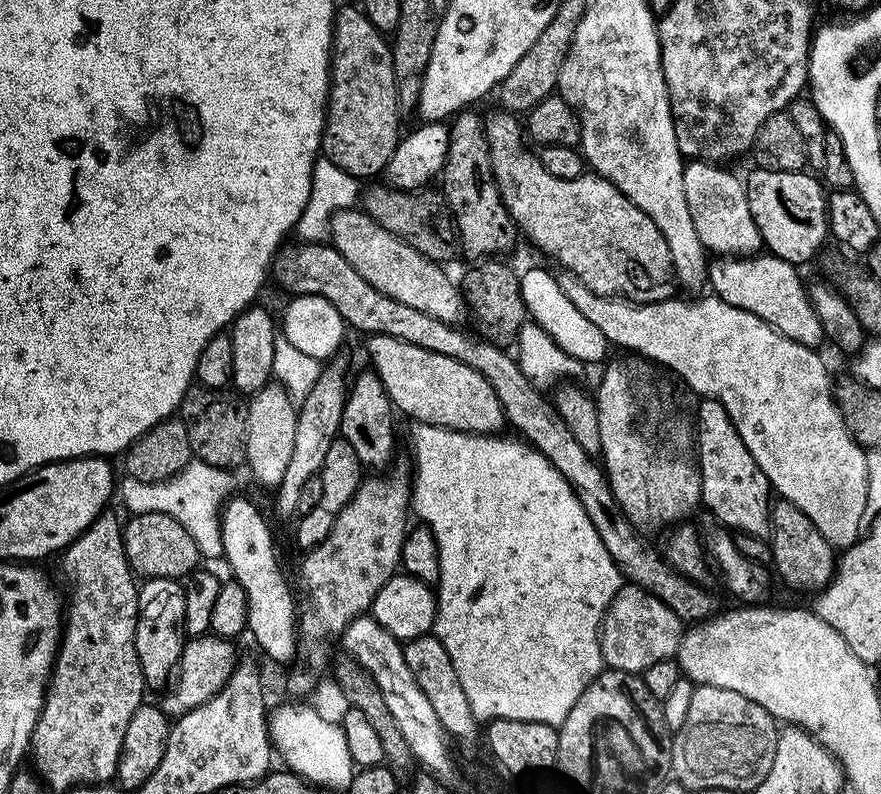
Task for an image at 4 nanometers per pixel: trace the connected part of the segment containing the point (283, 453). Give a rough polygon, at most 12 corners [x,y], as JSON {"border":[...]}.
{"border":[[267,383],[249,399],[246,464],[278,488],[294,454],[298,410]]}

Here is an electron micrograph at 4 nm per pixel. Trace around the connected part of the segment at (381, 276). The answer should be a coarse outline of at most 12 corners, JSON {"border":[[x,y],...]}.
{"border":[[323,158],[296,223],[375,290],[446,324],[468,316],[439,263],[364,211]]}

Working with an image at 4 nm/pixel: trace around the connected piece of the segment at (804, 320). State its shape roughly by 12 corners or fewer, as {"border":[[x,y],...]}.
{"border":[[716,258],[708,284],[786,338],[826,337],[797,265]]}

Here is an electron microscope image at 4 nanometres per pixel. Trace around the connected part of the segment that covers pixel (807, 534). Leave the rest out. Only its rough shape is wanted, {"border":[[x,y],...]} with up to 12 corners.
{"border":[[794,505],[770,512],[772,560],[792,588],[827,589],[832,543]]}

